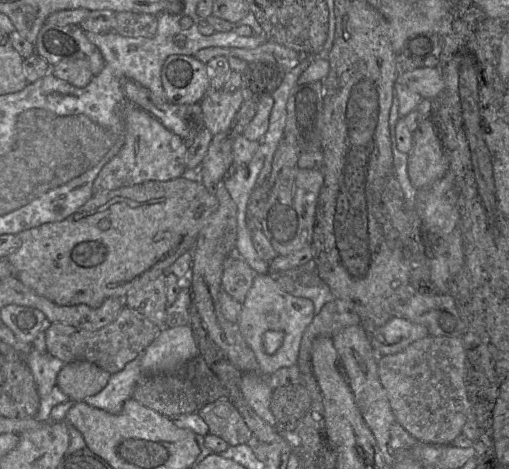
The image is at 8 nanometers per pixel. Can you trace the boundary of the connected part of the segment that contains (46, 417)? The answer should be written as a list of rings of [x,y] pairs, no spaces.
[[[35,349],[30,350],[24,358],[32,372],[39,395],[39,408],[34,418],[47,422],[50,420],[52,408],[70,399],[57,385],[57,375],[66,363]]]

